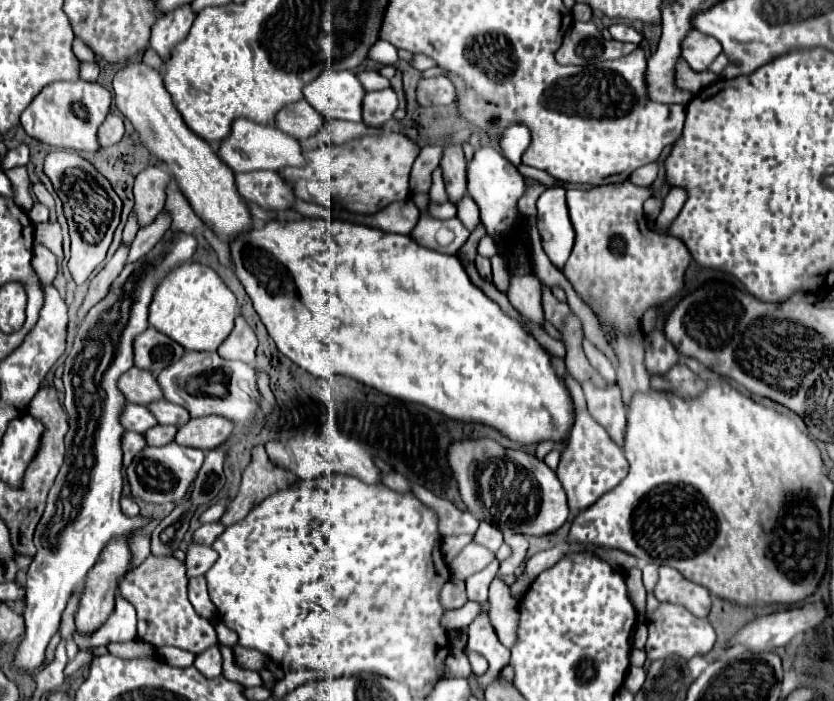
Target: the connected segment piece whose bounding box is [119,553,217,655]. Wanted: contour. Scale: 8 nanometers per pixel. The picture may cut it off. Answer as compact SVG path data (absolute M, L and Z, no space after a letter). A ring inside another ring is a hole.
M151 553L139 567L131 569L123 577L119 585L119 595L127 599L137 611L137 639L153 647L173 645L193 655L199 655L213 643L217 643L213 625L197 615L187 599L185 563L177 557L159 557Z

